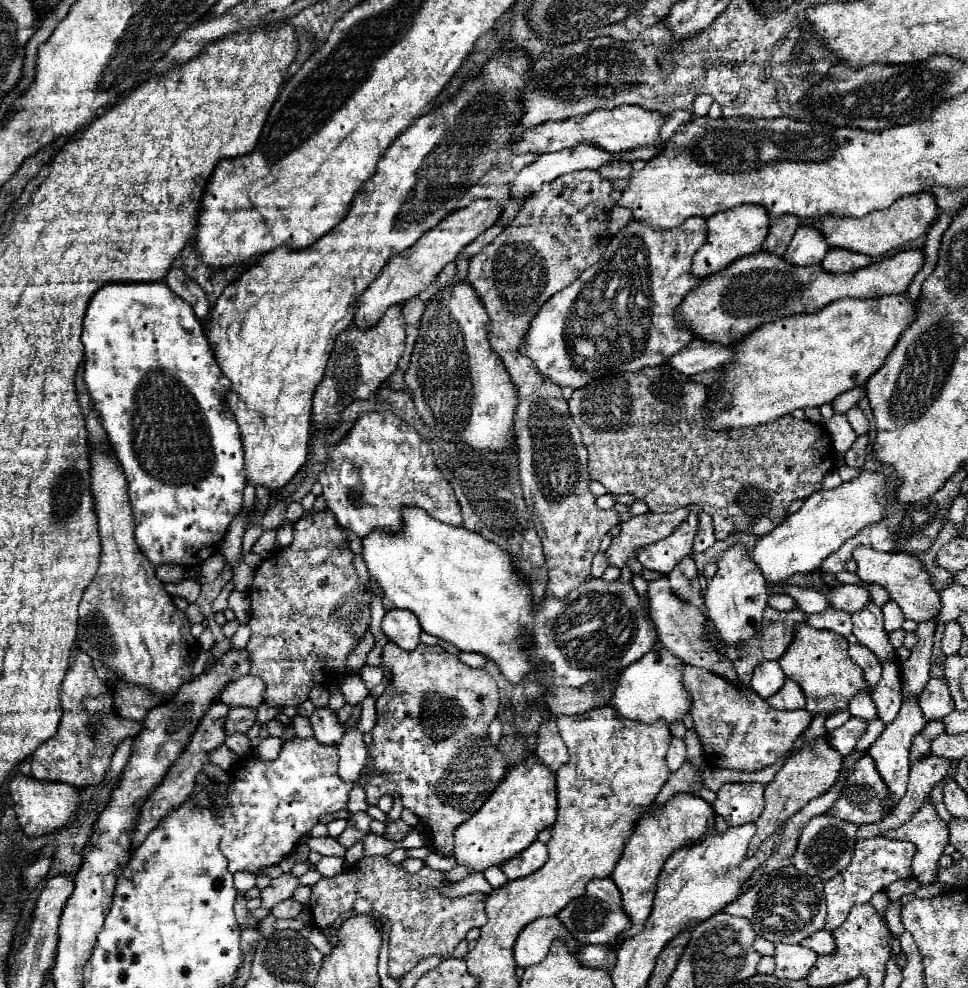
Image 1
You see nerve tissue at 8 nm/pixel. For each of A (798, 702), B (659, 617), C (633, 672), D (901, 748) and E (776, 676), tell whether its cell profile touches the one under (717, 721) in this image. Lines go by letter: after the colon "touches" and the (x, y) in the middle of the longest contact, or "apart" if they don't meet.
A: touches (782, 709)
B: touches (711, 672)
C: touches (684, 688)
D: apart
E: touches (757, 693)

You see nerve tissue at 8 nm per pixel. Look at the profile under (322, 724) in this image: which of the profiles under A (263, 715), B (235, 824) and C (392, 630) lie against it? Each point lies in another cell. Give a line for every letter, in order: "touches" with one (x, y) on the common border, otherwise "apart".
A: apart
B: touches (322, 742)
C: apart

